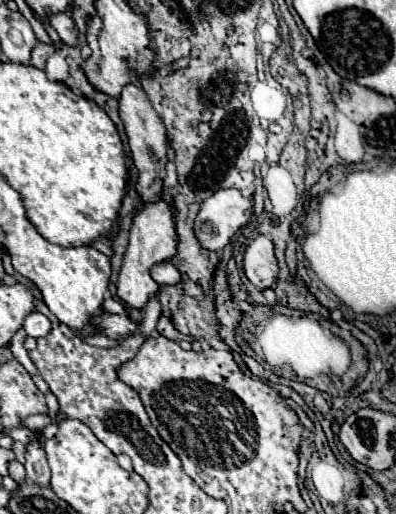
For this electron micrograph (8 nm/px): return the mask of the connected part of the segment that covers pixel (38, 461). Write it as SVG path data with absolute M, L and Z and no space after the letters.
M38 440L30 442L26 446L26 480L34 482L36 486L50 488L50 468L44 454L44 448L38 444Z

